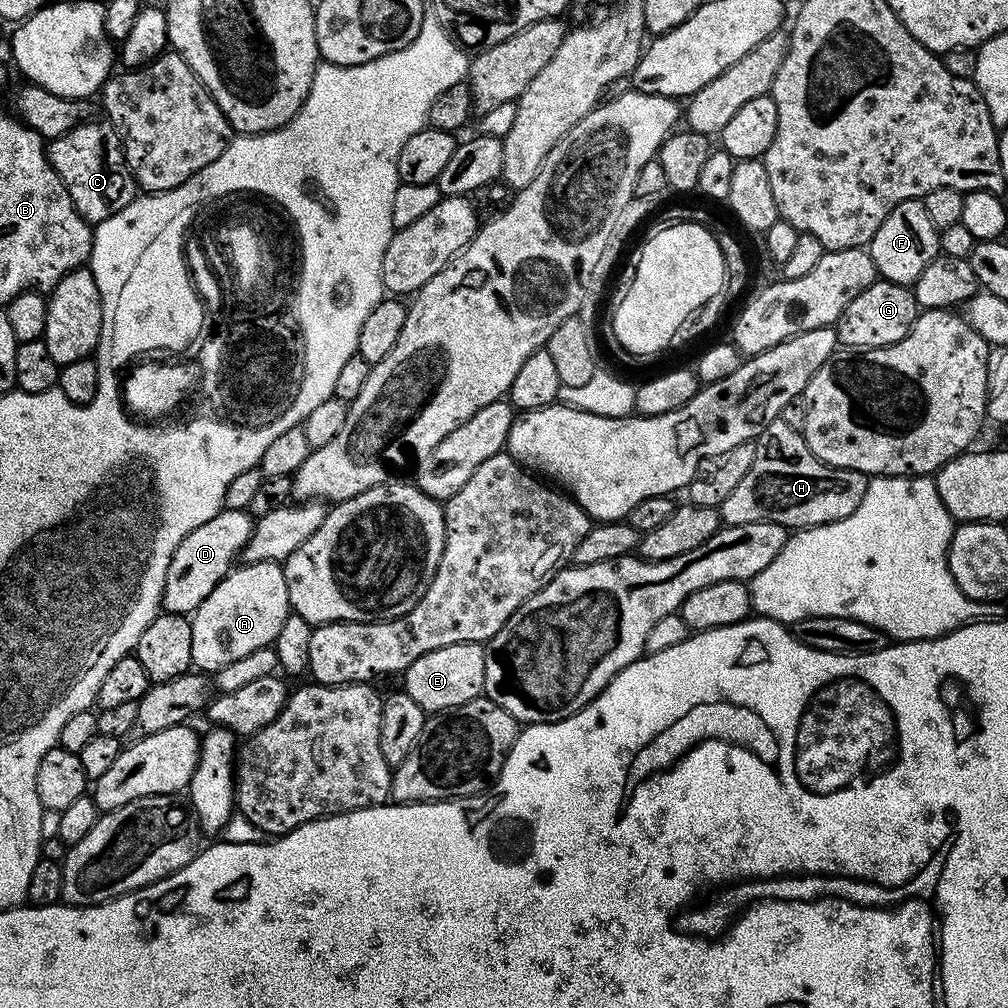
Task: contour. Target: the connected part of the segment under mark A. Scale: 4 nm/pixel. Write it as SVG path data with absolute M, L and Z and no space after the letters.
M258 562L233 567L191 617L193 665L201 673L212 674L230 662L238 662L238 658L246 658L246 654L254 650L269 647L288 615L286 578L279 563Z

